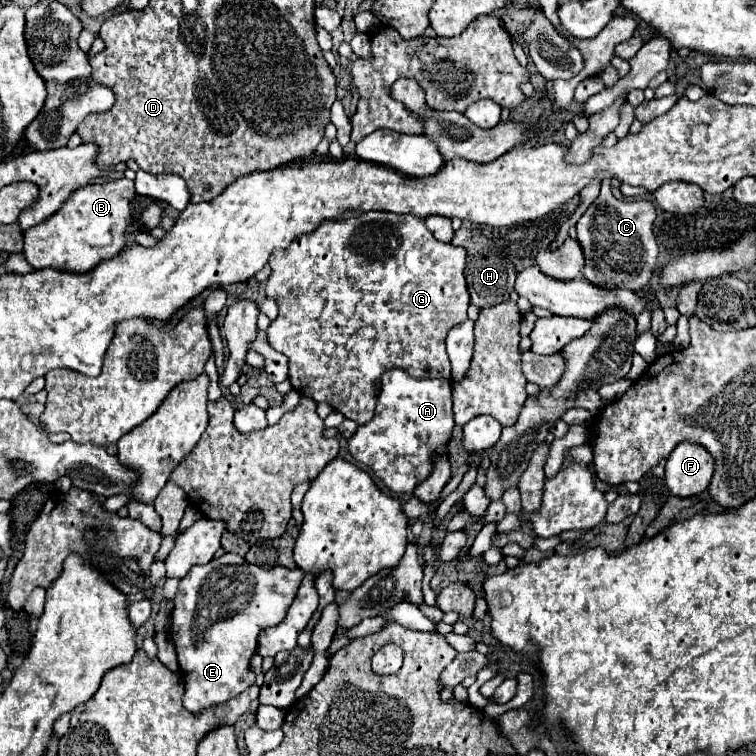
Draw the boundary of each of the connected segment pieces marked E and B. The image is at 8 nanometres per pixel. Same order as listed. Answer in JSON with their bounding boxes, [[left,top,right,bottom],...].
[[171,554,305,714],[23,178,137,272]]

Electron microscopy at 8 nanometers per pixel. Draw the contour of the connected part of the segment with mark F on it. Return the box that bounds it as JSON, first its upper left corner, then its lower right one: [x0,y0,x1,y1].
[665,442,715,496]

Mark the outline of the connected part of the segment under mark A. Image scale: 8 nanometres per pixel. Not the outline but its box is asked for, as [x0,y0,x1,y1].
[347,368,453,494]

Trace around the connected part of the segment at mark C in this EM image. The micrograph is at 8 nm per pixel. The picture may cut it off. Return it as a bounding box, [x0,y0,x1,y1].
[577,181,657,290]

